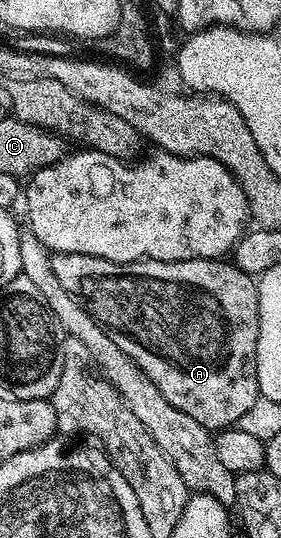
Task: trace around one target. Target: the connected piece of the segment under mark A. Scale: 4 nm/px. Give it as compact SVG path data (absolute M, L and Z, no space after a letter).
M57 253L51 262L61 287L86 307L94 321L114 334L121 351L135 361L167 402L177 411L185 411L189 419L197 419L208 431L230 429L238 426L241 415L259 400L253 364L259 308L252 274L241 272L227 259L113 263L93 255Z

